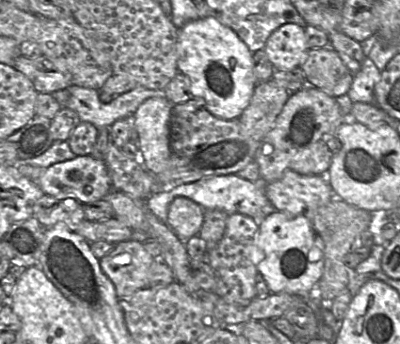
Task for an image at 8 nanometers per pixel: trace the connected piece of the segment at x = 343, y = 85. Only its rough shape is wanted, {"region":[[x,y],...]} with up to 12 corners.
{"region":[[331,47],[310,49],[307,86],[345,95],[353,75]]}

